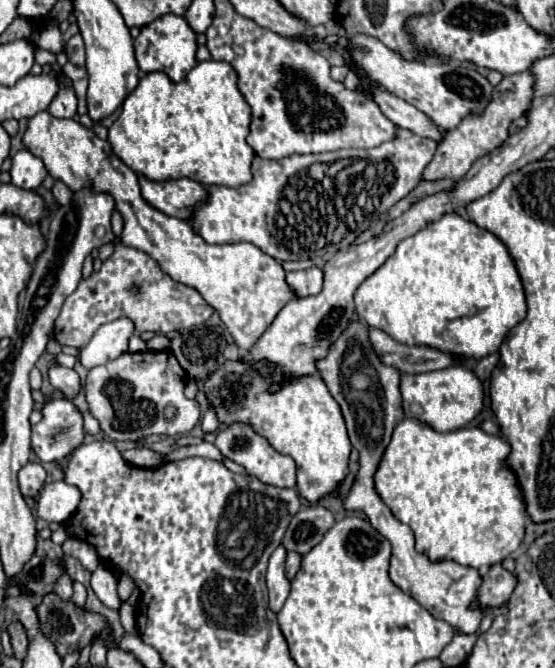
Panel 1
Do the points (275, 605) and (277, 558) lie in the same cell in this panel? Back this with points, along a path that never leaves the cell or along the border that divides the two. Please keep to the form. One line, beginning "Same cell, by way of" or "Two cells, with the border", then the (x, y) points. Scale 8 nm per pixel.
Same cell, by way of (279, 600)

